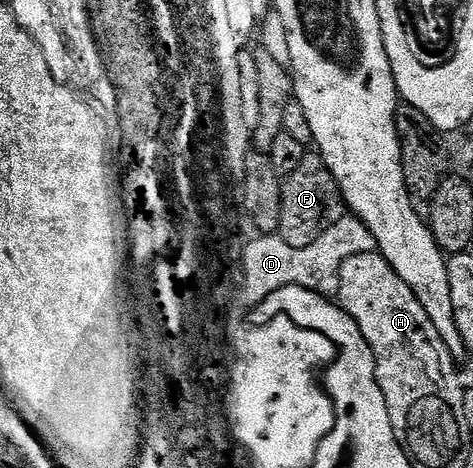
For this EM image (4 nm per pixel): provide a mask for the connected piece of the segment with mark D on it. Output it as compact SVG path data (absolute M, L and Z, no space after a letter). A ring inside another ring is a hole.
M347 215L336 219L316 243L308 247L292 247L277 235L258 235L255 241L247 240L242 251L242 277L246 281L246 301L250 307L257 307L268 295L289 285L304 287L321 297L330 299L340 287L340 267L352 259L352 255L368 255L378 248L376 235L359 217Z

